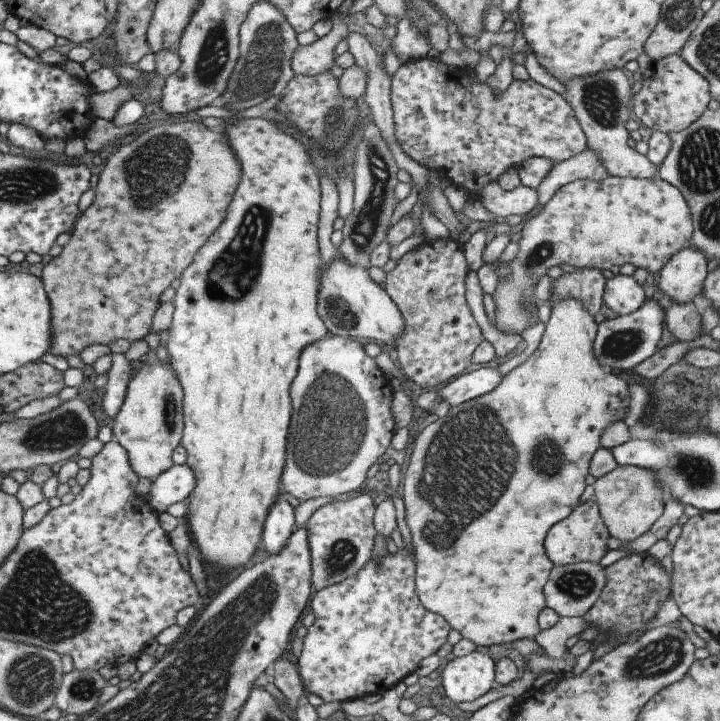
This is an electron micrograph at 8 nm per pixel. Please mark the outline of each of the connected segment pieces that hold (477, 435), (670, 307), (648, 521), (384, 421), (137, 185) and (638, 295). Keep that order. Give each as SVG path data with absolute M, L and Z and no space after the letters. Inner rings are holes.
M577 300L554 301L551 303L549 318L534 352L524 362L504 374L491 391L451 407L444 417L425 426L415 434L414 441L408 448L409 462L405 466L401 500L404 506L405 524L409 528L409 536L412 540L416 595L429 612L441 616L451 629L457 630L463 638L467 638L477 646L509 644L521 638L533 639L540 631L536 618L539 611L545 607L542 588L553 566L543 548L545 534L556 522L569 516L575 508L585 486L583 480L587 476L592 454L600 446L598 440L601 433L615 421L622 421L623 414L627 412L629 390L624 377L602 367L596 361L596 356L593 356L592 342L596 330L597 325L593 322L593 317ZM461 478L465 478L467 484L461 484Z
M663 300L664 322L676 341L689 342L702 334L697 302L671 303Z
M617 465L611 472L597 477L592 483L593 500L610 536L622 544L645 534L662 515L664 491L651 469L635 465Z
M327 333L321 340L303 348L297 374L289 386L291 422L285 443L287 456L279 480L282 493L291 494L300 503L306 503L319 497L334 499L339 494L347 494L366 485L367 469L373 463L382 461L382 455L395 432L390 406L393 392L389 388L389 380L373 357L365 356L363 347L349 338Z
M179 122L172 124L157 124L148 130L136 135L131 142L123 143L114 153L106 158L103 169L98 174L98 183L94 188L93 201L83 212L73 220L69 239L61 247L61 252L56 257L51 257L47 264L41 269L40 279L51 306L50 314L50 347L46 350L53 356L78 356L79 352L86 346L106 344L110 345L116 340L133 341L143 338L149 333L150 324L153 320L154 312L160 305L159 296L181 273L192 263L192 258L196 255L197 249L205 244L209 235L219 226L225 216L225 208L231 202L231 194L237 188L239 180L239 167L235 156L231 154L230 148L226 143L224 132L221 129L208 129L200 122Z
M613 275L607 279L602 292L602 301L613 316L635 312L641 305L645 294L633 277Z

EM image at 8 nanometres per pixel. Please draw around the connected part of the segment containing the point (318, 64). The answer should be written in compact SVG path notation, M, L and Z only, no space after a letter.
M338 12L331 18L332 29L324 36L319 37L313 43L299 45L294 49L290 58L290 67L295 75L315 76L319 73L329 71L333 66L334 46L346 35L345 25L338 18Z

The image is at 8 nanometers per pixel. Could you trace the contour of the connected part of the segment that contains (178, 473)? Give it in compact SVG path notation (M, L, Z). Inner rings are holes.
M187 463L173 464L150 482L148 505L155 514L165 513L169 504L187 498L193 486L195 478Z

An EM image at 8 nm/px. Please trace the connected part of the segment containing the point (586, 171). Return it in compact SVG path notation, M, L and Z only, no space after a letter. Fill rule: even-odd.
M586 148L581 154L570 156L565 160L557 161L553 164L548 174L545 175L545 178L535 188L538 198L537 206L544 205L552 197L552 194L557 192L559 187L562 187L567 183L576 180L590 180L597 182L603 180L607 176L609 176L607 171L601 166L597 157L593 152Z

